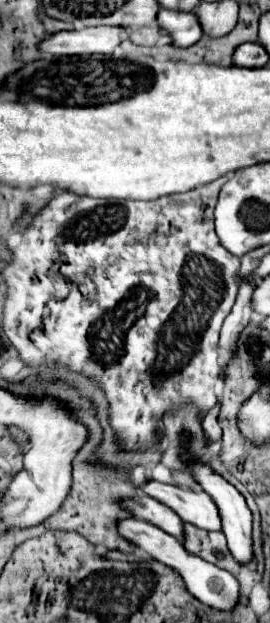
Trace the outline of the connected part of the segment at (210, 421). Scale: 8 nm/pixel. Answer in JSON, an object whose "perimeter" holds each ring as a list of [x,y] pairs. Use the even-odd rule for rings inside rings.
{"perimeter":[[[219,404],[205,416],[203,420],[203,432],[205,432],[205,438],[207,438],[207,444],[213,444],[213,442],[219,442],[221,440],[221,428],[217,424],[217,414],[219,412]]]}

